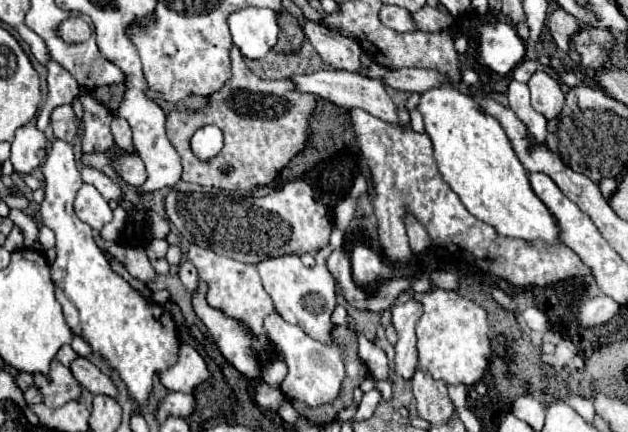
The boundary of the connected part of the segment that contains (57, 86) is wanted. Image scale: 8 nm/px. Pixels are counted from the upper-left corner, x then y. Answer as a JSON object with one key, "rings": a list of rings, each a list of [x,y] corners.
{"rings":[[[49,61],[47,63],[47,89],[49,93],[47,93],[43,109],[37,116],[36,123],[37,128],[43,132],[49,125],[51,109],[71,104],[77,98],[80,85],[75,81],[75,77],[71,77],[71,73],[67,73],[67,69],[63,69],[59,63]]]}

